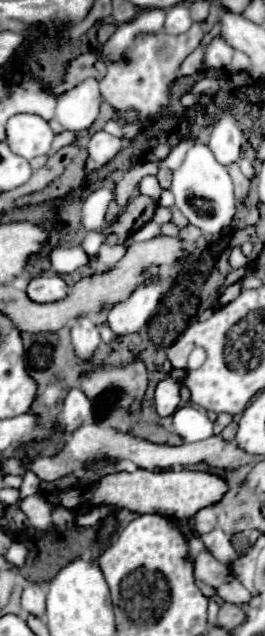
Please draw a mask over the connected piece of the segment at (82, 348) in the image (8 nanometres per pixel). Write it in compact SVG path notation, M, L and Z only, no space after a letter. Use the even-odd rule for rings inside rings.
M80 317L72 323L72 345L78 359L88 361L92 359L96 347L100 345L100 333L92 317Z

